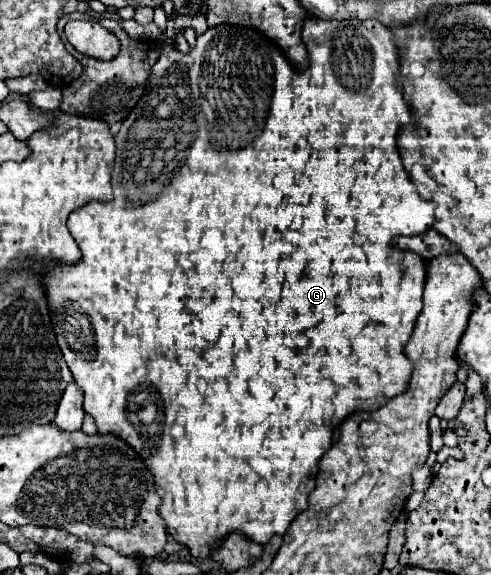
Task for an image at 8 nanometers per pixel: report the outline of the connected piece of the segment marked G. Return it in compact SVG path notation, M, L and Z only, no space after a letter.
M316 18L316 20L308 20L304 24L302 38L308 48L310 68L304 72L296 72L294 66L280 52L280 48L276 48L270 40L266 40L264 36L256 34L256 30L250 30L250 28L240 28L240 26L208 28L206 34L198 36L196 48L192 48L188 56L184 56L170 38L160 36L158 40L160 40L160 44L164 44L164 56L160 56L160 60L152 68L152 80L148 80L148 84L150 84L148 92L144 92L144 100L140 100L140 104L136 104L136 108L130 112L128 120L122 122L122 128L116 134L116 162L114 162L114 172L112 172L114 198L110 202L90 202L84 208L78 208L68 218L68 230L82 252L82 260L74 266L60 266L60 264L48 266L46 274L44 274L44 286L46 286L52 326L58 336L58 346L62 350L62 356L74 376L74 382L84 392L84 412L88 412L96 420L100 434L120 436L130 448L134 448L134 452L138 456L142 456L144 464L148 466L148 470L154 476L154 488L162 498L162 502L158 506L158 514L164 520L166 532L178 544L188 546L188 550L196 558L210 556L212 546L214 544L218 546L232 532L240 532L242 536L248 536L248 540L260 542L260 544L266 544L274 534L282 536L288 530L290 522L296 518L296 514L300 514L308 508L306 494L314 490L316 476L320 474L318 462L332 446L332 430L336 426L340 426L348 416L352 416L356 412L376 410L384 402L388 402L392 396L406 392L410 376L412 376L412 362L406 358L404 346L406 346L406 342L414 330L414 322L422 310L422 290L424 290L424 282L426 282L426 268L424 268L424 262L420 260L420 256L416 256L414 252L408 252L408 250L396 250L390 246L390 242L394 236L422 234L428 228L432 228L434 204L424 200L416 192L416 186L408 178L408 172L404 170L404 164L402 164L402 158L400 158L400 152L396 146L400 126L412 122L410 108L408 108L406 100L402 98L402 76L400 76L400 64L398 64L398 48L392 40L392 32L376 20L338 22L338 20L318 20Z

